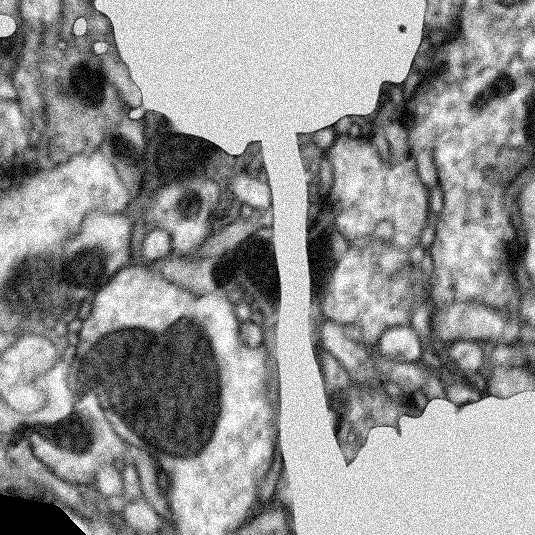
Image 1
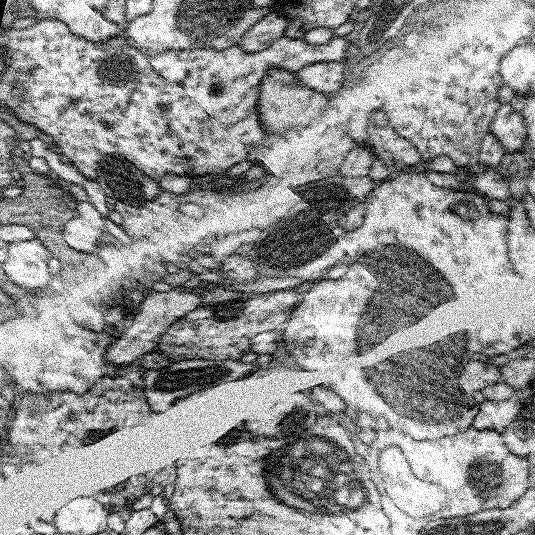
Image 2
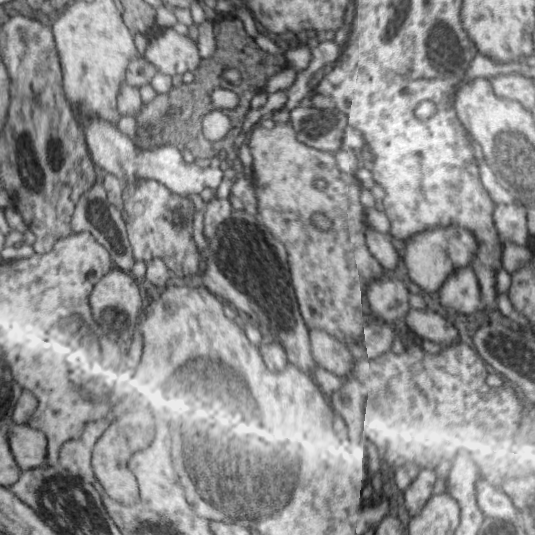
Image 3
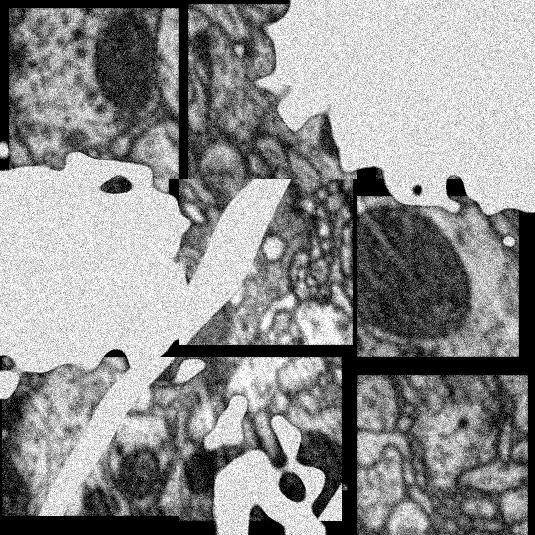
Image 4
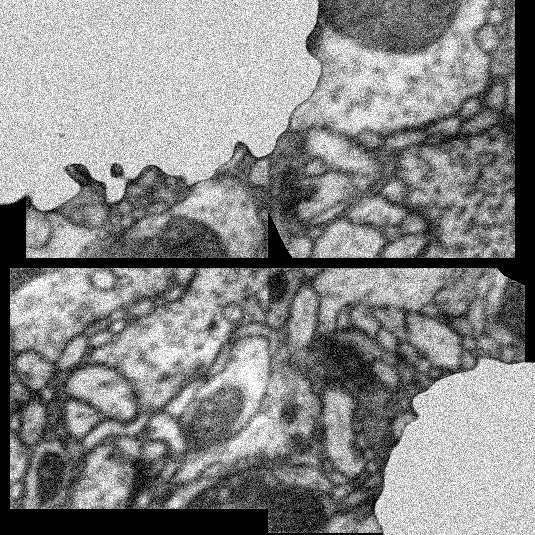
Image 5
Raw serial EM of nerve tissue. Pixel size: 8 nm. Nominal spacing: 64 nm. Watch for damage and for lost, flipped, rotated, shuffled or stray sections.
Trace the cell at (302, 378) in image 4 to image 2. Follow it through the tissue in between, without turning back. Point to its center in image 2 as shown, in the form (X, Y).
(26, 264)

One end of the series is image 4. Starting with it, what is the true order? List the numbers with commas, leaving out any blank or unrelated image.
4, 1, 5, 3, 2

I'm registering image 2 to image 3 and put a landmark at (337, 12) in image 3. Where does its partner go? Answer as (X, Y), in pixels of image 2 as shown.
(4, 134)

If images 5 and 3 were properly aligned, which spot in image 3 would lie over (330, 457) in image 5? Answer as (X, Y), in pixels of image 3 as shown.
(200, 193)

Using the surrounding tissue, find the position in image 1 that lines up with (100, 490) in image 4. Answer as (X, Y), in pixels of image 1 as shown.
(38, 269)

